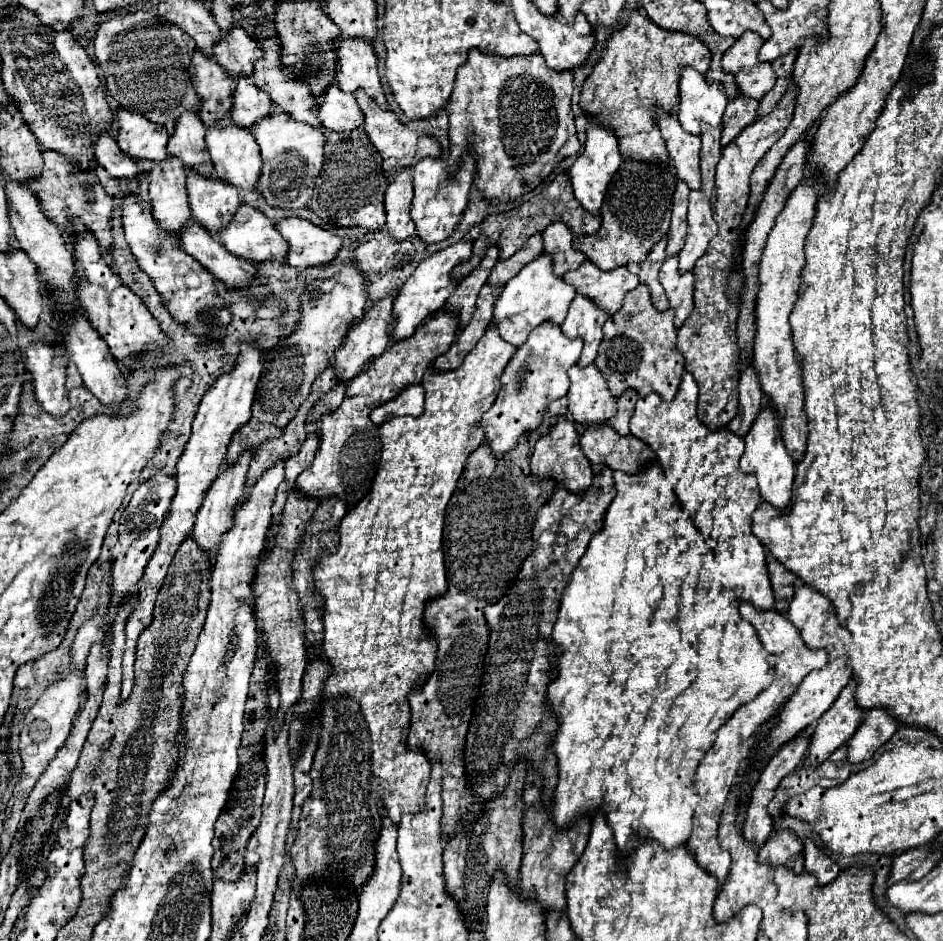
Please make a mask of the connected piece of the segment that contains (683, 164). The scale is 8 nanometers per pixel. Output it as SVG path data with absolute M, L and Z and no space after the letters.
M661 107L653 109L653 119L657 121L661 135L667 143L669 157L677 169L677 177L685 181L691 189L700 189L700 136L683 131L675 113L667 113Z

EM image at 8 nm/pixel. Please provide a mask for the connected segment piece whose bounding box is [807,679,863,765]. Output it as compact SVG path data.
M851 679L839 693L837 701L817 721L807 755L807 761L811 765L819 765L821 761L825 761L857 731L863 719L863 709L855 701L855 689L855 679Z

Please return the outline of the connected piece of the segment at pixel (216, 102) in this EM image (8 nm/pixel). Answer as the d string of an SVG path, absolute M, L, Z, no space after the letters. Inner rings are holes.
M201 51L193 53L193 69L195 69L195 91L201 99L201 121L209 125L221 125L221 121L229 121L229 105L231 105L231 91L235 89L237 81L225 73L221 65L213 57L203 55Z

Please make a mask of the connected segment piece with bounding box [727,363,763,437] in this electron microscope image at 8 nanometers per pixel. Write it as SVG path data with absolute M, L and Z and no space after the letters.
M747 363L739 375L739 409L727 427L739 437L745 437L749 425L753 423L753 417L757 415L757 409L761 407L761 401L763 401L763 391L759 387L757 373L753 365Z

